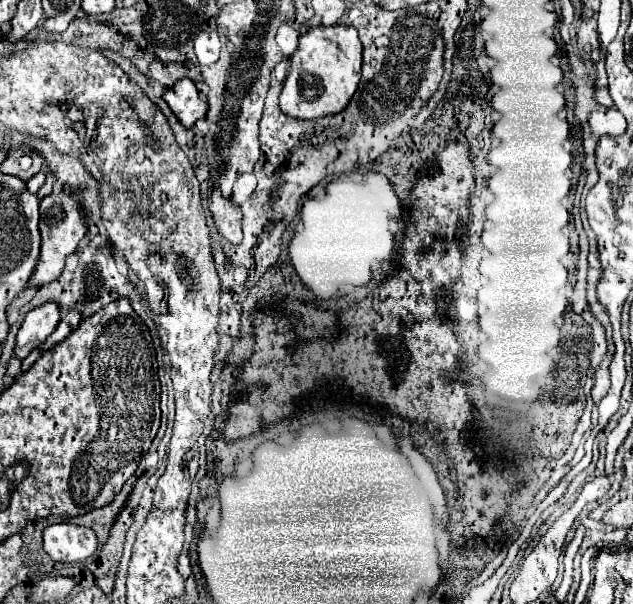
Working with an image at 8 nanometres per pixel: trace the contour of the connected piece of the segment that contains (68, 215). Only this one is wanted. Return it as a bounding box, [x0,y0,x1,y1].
[30,188,88,286]

